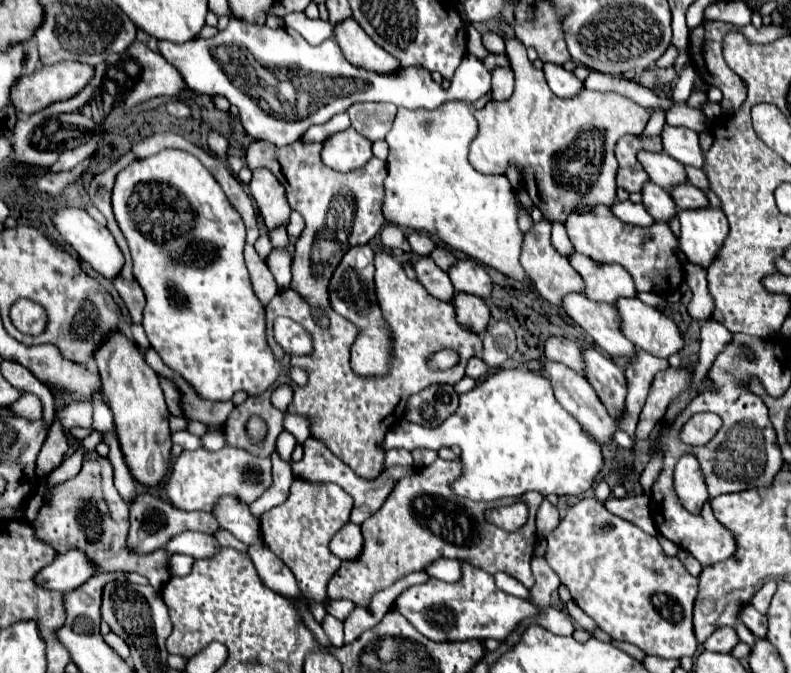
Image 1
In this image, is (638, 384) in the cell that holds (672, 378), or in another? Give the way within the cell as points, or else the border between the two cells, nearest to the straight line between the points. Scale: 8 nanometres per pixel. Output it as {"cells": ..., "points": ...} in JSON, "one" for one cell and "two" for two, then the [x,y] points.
{"cells":"two","points":[[635,440],[635,429],[640,412],[645,407],[651,383],[658,372],[663,372],[669,367]]}

